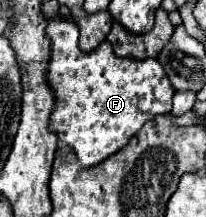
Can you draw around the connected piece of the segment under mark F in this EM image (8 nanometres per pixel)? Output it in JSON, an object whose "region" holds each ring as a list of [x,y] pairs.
{"region":[[[52,19],[46,33],[52,39],[48,83],[56,91],[50,129],[74,149],[84,167],[98,165],[120,151],[154,115],[172,111],[174,89],[156,59],[114,57],[108,41],[102,41],[96,51],[84,53],[78,47],[78,25],[72,21]]]}

